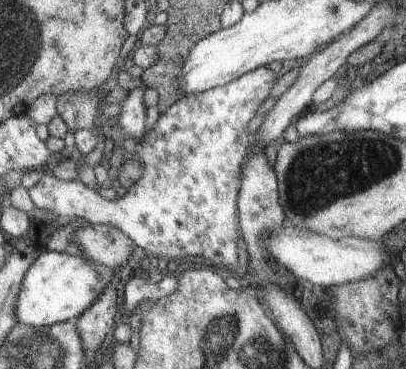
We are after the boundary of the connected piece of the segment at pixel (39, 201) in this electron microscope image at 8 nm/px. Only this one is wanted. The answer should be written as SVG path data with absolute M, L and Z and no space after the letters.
M262 66L257 67L257 69L249 71L248 73L242 74L241 77L227 83L226 85L209 89L209 91L203 91L203 93L184 95L176 103L173 103L165 113L161 113L159 119L157 119L157 123L153 125L153 129L145 131L145 137L141 137L141 141L133 141L133 137L125 137L123 135L123 131L121 131L121 127L119 127L117 116L107 119L107 117L102 116L100 113L97 121L95 121L95 128L103 131L109 140L109 146L114 146L114 143L119 143L119 145L121 145L124 159L133 159L135 157L135 159L139 161L142 171L141 178L137 179L132 187L129 187L127 193L125 193L121 199L107 201L107 199L103 199L96 190L90 189L79 180L62 181L53 177L50 172L42 171L41 180L37 185L28 190L29 196L31 196L31 200L33 200L33 203L35 204L35 208L45 209L46 212L53 211L57 217L77 217L78 219L83 219L86 225L111 225L111 227L115 227L116 229L119 229L119 231L123 231L127 237L131 237L131 239L135 241L135 244L139 248L143 248L145 253L149 256L162 257L167 260L172 259L173 261L177 261L181 264L191 260L204 261L217 269L221 269L225 273L234 272L238 264L239 239L241 239L242 235L240 219L238 218L238 193L240 192L240 179L242 178L243 157L245 157L245 151L247 151L247 147L249 147L249 137L245 131L247 131L247 125L249 125L250 121L254 118L255 111L257 111L257 109L261 107L262 103L269 98L271 88L275 85L275 81L277 79L276 73L271 71L271 69L267 69L267 67Z

